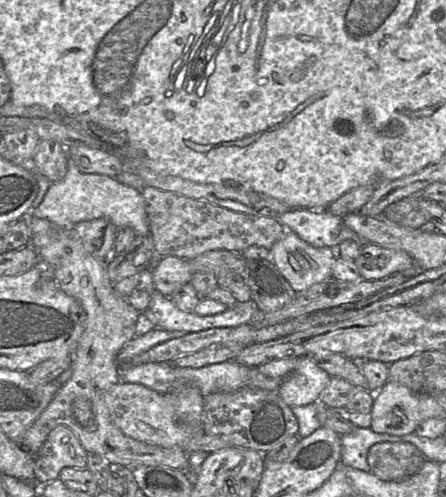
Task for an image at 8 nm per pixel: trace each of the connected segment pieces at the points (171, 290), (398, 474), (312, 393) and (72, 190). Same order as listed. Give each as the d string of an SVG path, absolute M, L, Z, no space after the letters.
M166 255L158 258L151 272L155 289L170 298L194 274L188 260Z
M378 442L367 453L372 474L384 481L399 481L416 474L426 458L409 442Z
M305 355L298 359L294 370L280 382L277 394L289 407L307 405L319 401L330 378L310 356Z
M70 159L64 178L52 183L41 203L31 211L34 216L47 219L62 228L73 227L82 221L105 218L117 228L131 228L136 236L149 234L149 222L141 190L128 187L107 175L81 172Z

